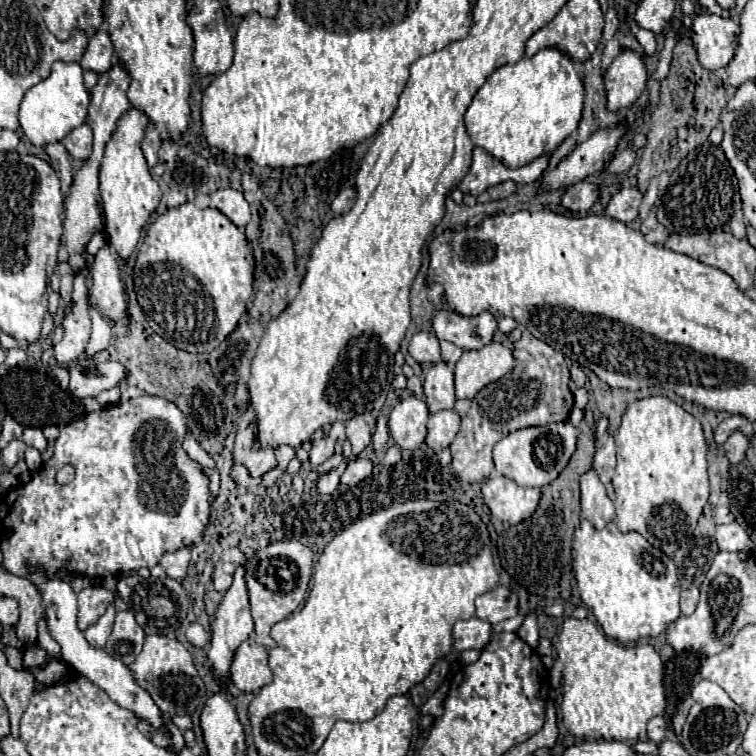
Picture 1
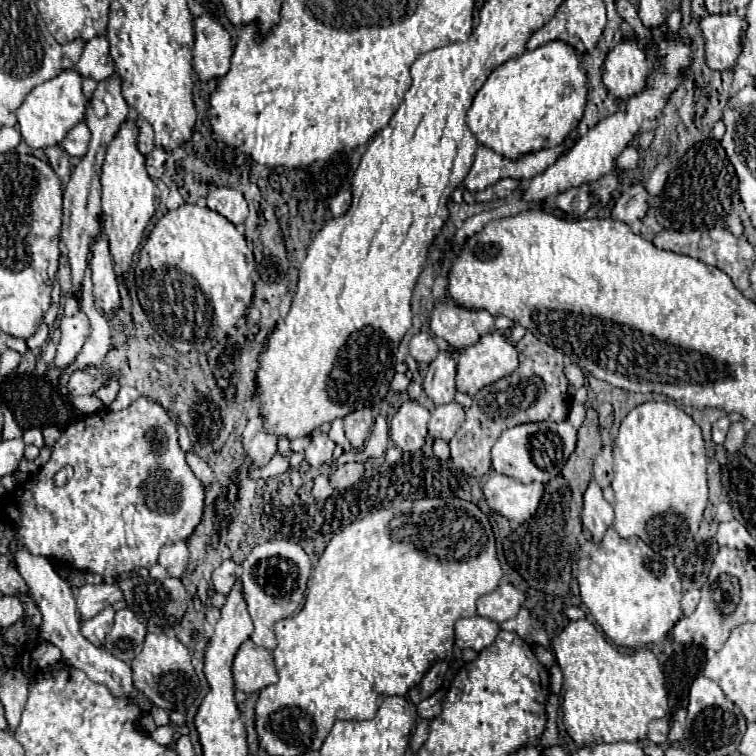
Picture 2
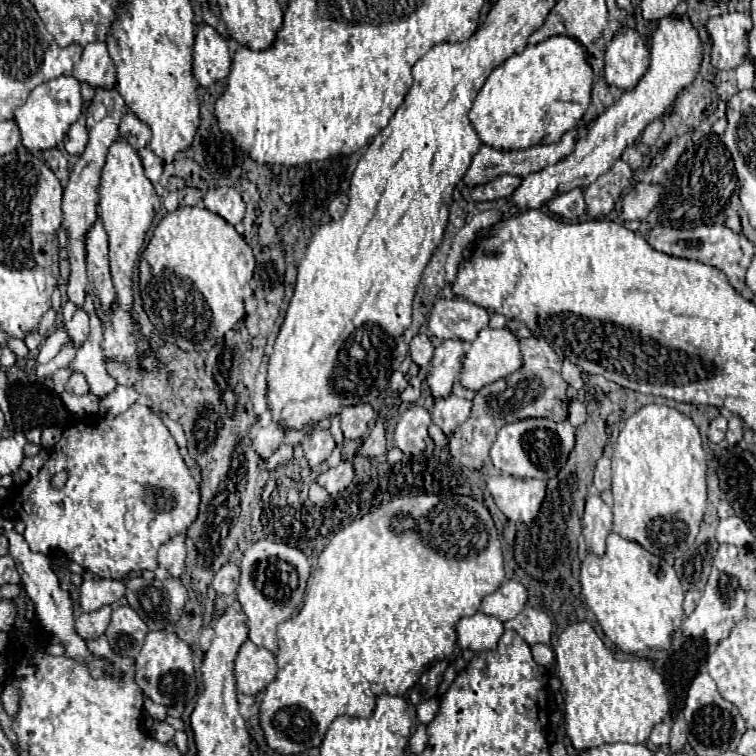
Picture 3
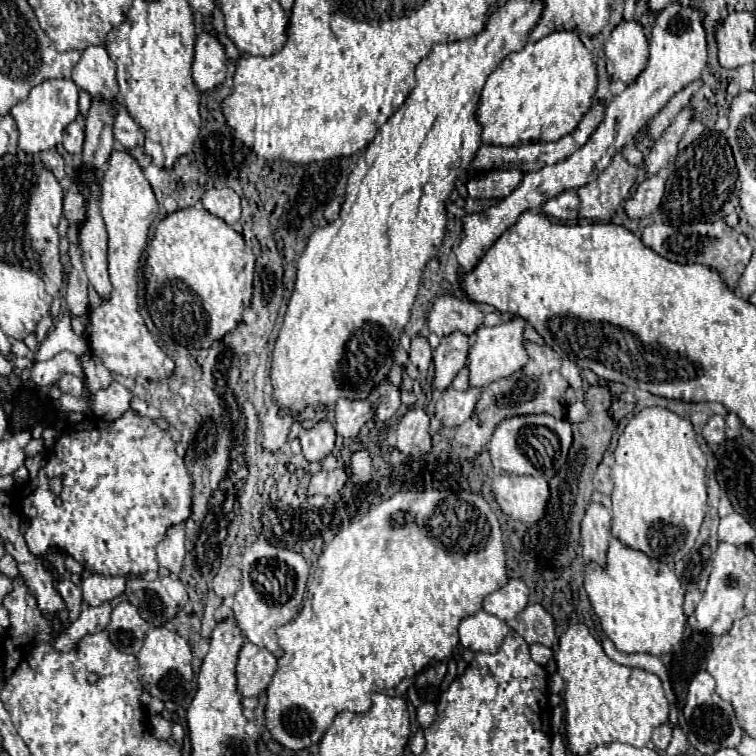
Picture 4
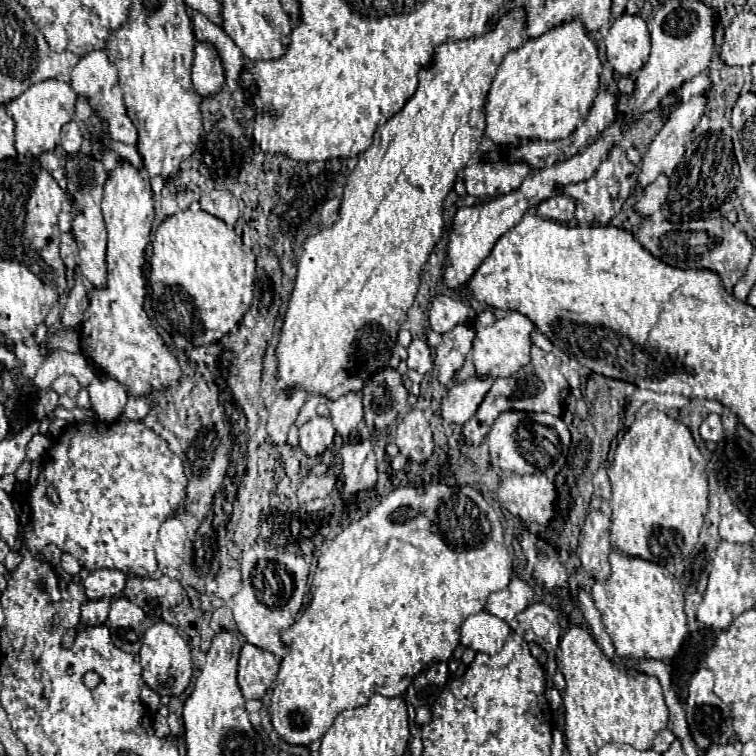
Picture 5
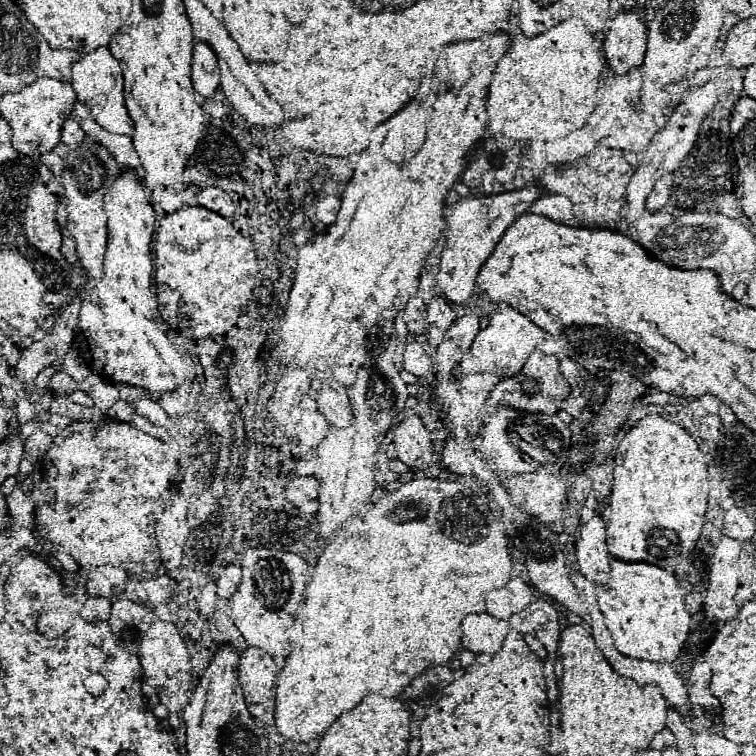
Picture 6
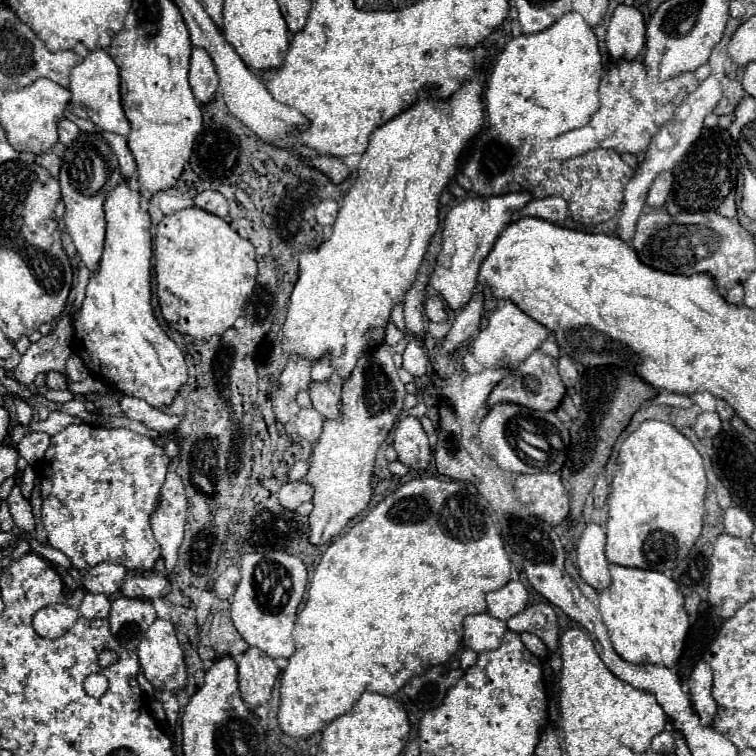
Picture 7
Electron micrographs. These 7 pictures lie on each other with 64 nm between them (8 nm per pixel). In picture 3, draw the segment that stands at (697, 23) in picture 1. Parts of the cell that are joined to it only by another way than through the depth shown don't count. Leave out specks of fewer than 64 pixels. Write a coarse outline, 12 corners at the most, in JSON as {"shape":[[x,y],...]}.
{"shape":[[748,14],[712,16],[712,66],[732,70],[746,62]]}

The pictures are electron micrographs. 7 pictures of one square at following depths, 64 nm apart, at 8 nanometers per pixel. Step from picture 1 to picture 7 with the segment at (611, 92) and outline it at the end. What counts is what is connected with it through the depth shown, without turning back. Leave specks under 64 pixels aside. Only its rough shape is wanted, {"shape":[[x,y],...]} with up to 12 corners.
{"shape":[[618,4],[608,24],[612,58],[636,58],[646,22],[638,8]]}

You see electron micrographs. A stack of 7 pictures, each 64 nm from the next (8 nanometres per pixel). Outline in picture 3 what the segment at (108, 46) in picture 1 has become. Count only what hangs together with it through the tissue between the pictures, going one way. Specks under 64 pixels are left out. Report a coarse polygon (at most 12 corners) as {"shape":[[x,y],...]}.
{"shape":[[106,42],[86,44],[72,76],[112,88],[116,68]]}

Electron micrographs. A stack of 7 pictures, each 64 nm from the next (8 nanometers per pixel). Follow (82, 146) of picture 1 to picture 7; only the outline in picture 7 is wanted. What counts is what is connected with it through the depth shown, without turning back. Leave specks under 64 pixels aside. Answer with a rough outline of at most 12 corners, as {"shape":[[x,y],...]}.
{"shape":[[62,118],[58,122],[58,140],[70,144],[78,136],[78,126]]}

